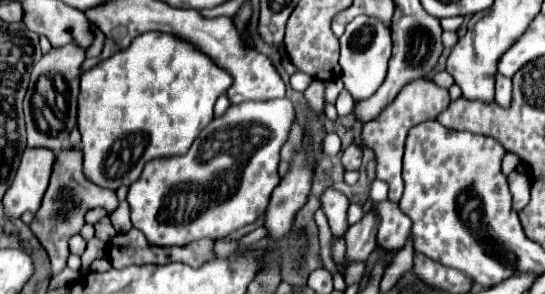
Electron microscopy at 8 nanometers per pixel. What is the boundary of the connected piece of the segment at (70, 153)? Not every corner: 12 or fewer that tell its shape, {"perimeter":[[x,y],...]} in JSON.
{"perimeter":[[80,147],[56,153],[52,179],[30,229],[54,275],[86,211],[118,207],[116,191],[82,171]]}

